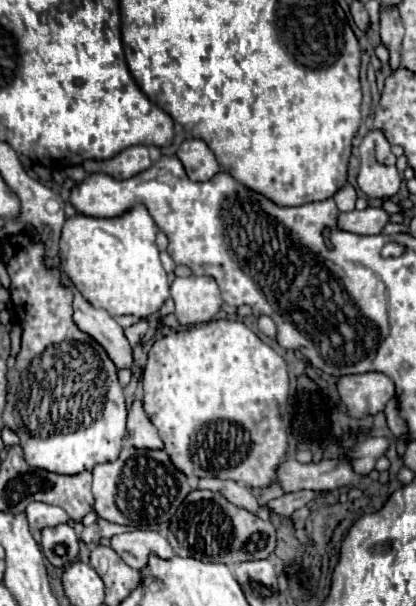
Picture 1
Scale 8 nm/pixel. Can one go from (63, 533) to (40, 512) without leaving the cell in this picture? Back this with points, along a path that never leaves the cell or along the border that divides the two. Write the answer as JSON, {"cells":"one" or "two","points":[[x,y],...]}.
{"cells":"two","points":[[39,533],[42,531],[42,528],[45,527],[54,527],[58,526],[58,524],[72,523]]}

